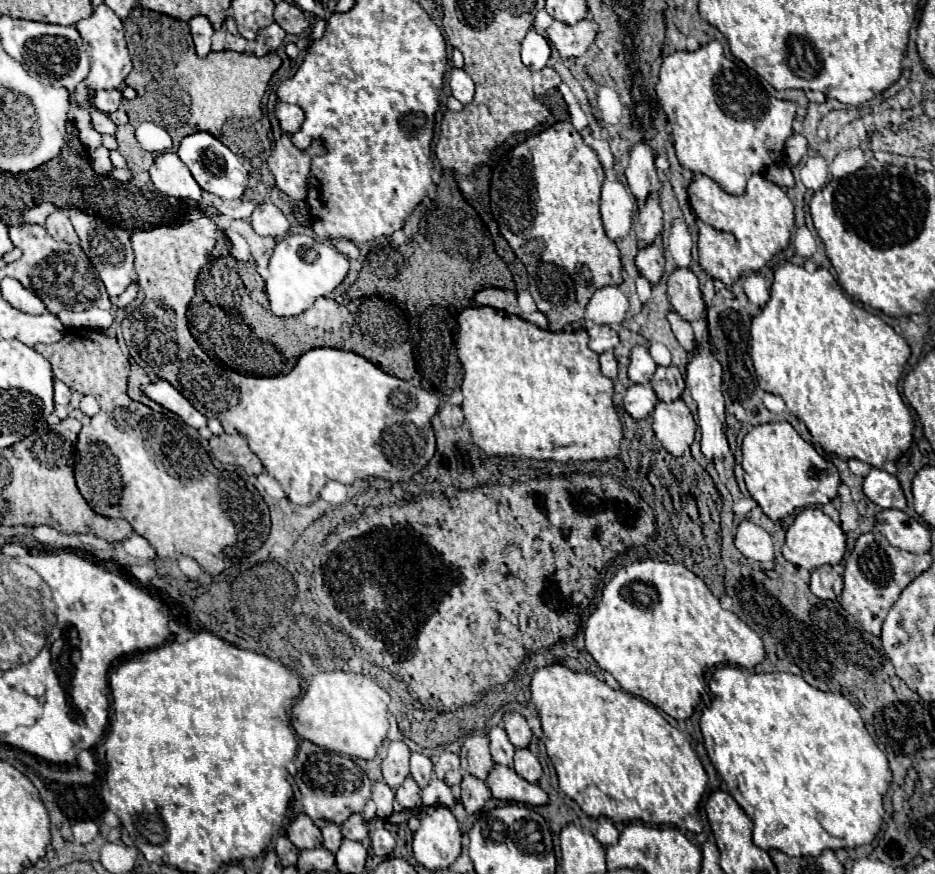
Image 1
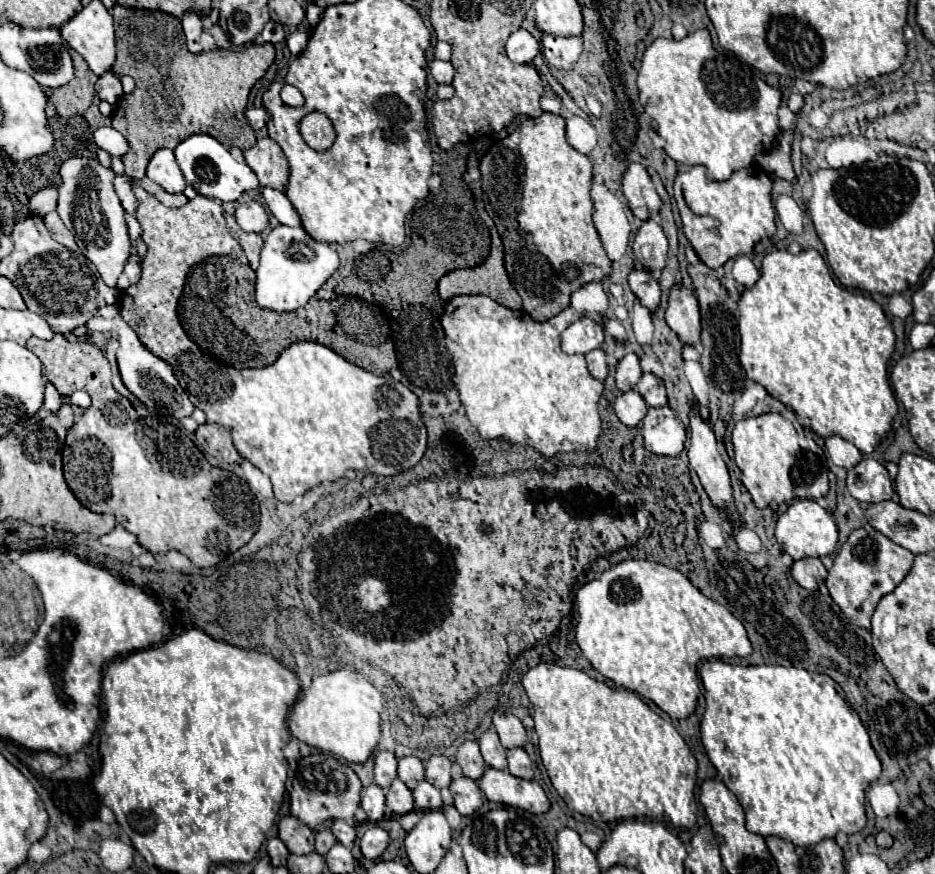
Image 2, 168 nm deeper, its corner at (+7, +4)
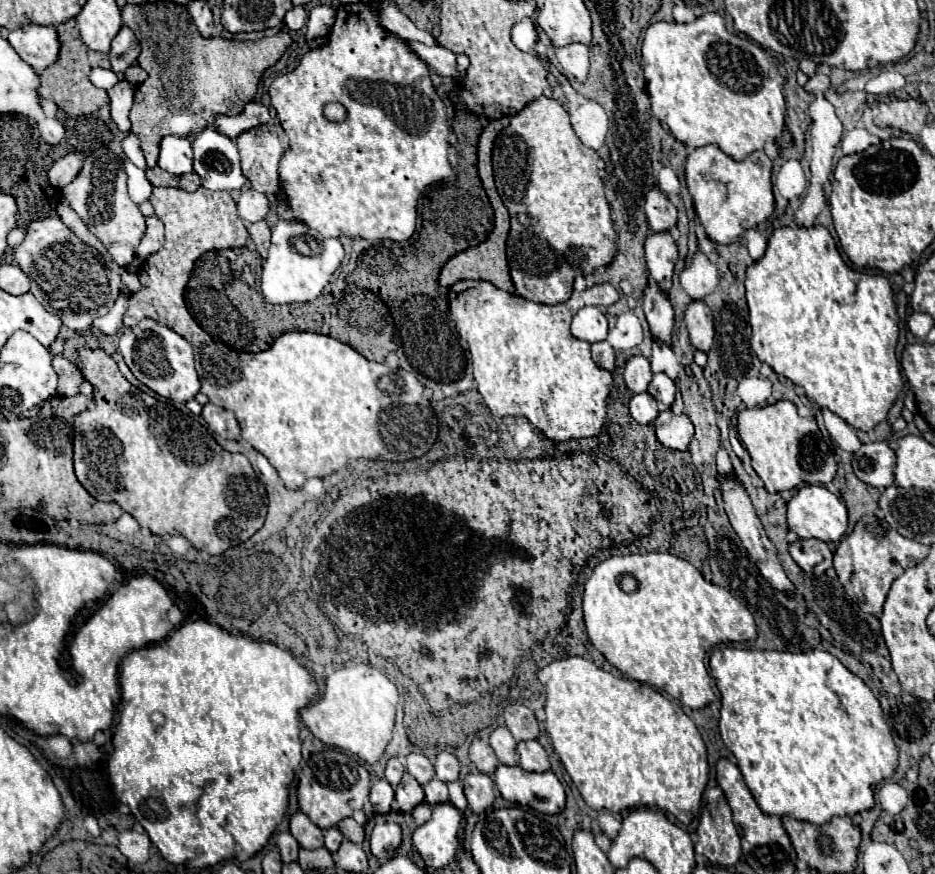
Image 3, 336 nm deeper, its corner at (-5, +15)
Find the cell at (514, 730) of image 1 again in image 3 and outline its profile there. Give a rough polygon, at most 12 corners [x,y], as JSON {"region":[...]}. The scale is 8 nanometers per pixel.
{"region":[[523,705],[505,709],[505,723],[517,741],[539,737],[531,709]]}

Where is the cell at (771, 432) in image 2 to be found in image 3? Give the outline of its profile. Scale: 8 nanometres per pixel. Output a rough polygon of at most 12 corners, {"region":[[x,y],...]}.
{"region":[[791,401],[741,411],[769,493],[835,477],[815,419]]}

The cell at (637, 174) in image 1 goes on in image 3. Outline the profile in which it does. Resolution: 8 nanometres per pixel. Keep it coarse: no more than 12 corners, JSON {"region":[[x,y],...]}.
{"region":[[653,187],[645,199],[651,231],[669,231],[677,209]]}

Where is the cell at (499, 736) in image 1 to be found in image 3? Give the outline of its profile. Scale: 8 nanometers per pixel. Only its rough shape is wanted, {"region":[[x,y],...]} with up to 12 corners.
{"region":[[497,727],[489,743],[503,765],[519,765],[517,741]]}

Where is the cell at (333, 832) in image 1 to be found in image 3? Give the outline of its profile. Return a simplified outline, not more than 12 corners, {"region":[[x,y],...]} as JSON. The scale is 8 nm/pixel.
{"region":[[337,827],[325,831],[325,849],[337,853],[343,837]]}

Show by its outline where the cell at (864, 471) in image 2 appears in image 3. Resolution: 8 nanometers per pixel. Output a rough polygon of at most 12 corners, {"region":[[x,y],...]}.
{"region":[[885,441],[853,453],[853,473],[867,485],[893,485],[895,453]]}

